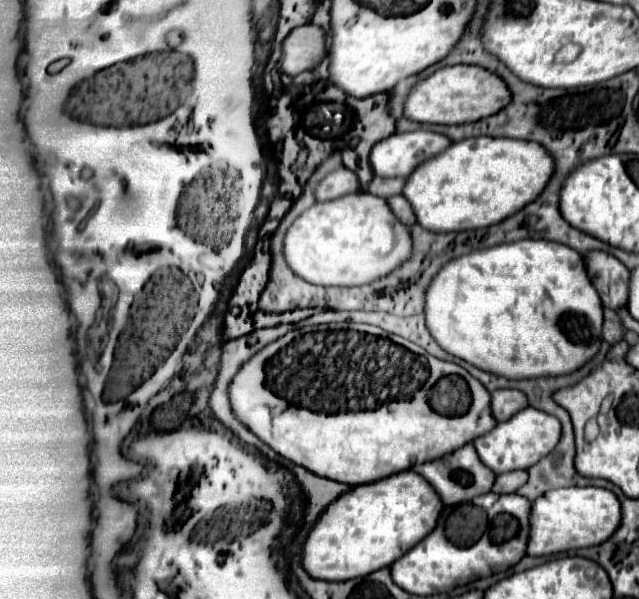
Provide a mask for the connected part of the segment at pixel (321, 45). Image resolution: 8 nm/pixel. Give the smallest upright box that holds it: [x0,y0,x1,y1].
[281,23,325,77]

